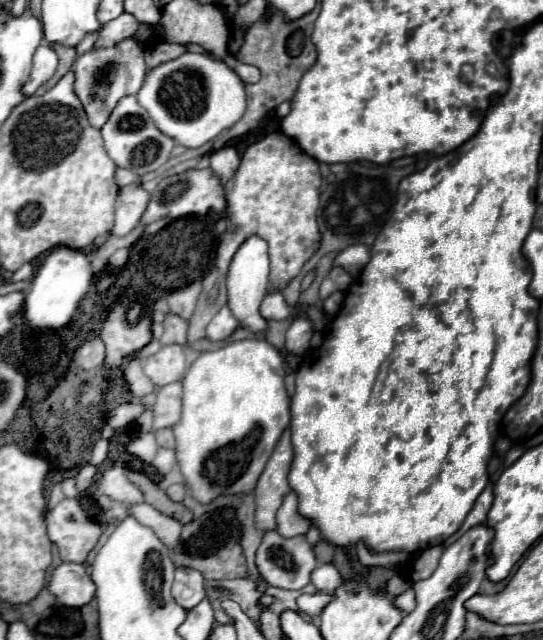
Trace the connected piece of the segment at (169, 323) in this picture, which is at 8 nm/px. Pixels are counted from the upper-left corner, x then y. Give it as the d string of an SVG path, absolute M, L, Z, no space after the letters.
M168 314L164 320L164 334L160 338L160 344L162 346L168 346L168 344L184 346L186 344L186 332L188 332L188 322L182 320L180 316Z

